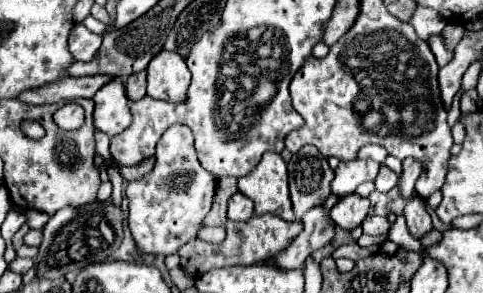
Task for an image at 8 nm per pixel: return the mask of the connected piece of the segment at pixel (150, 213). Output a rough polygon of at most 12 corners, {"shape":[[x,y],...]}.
{"shape":[[189,126],[129,182],[129,230],[145,254],[175,254],[211,210],[215,178]]}

